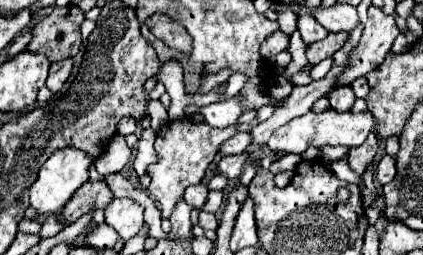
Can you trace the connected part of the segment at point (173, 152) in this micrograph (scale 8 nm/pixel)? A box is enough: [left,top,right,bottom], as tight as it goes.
[148,118,238,218]

